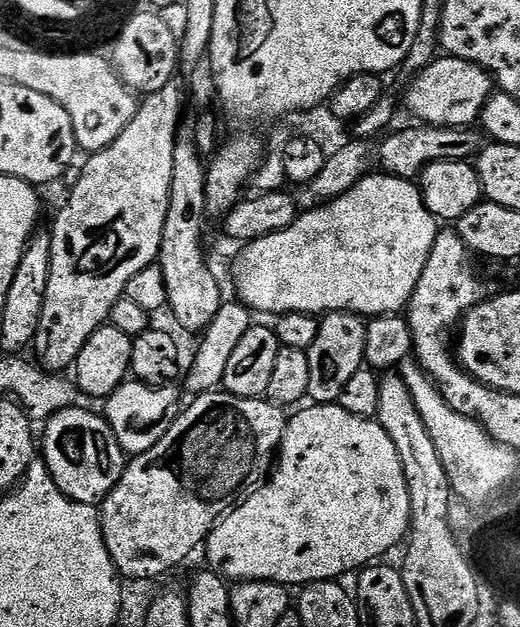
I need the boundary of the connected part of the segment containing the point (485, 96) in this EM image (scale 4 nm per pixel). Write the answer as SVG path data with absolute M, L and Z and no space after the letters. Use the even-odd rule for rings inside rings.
M437 56L430 65L415 75L408 86L408 110L417 123L426 126L475 127L480 113L494 93L492 75L470 60Z

